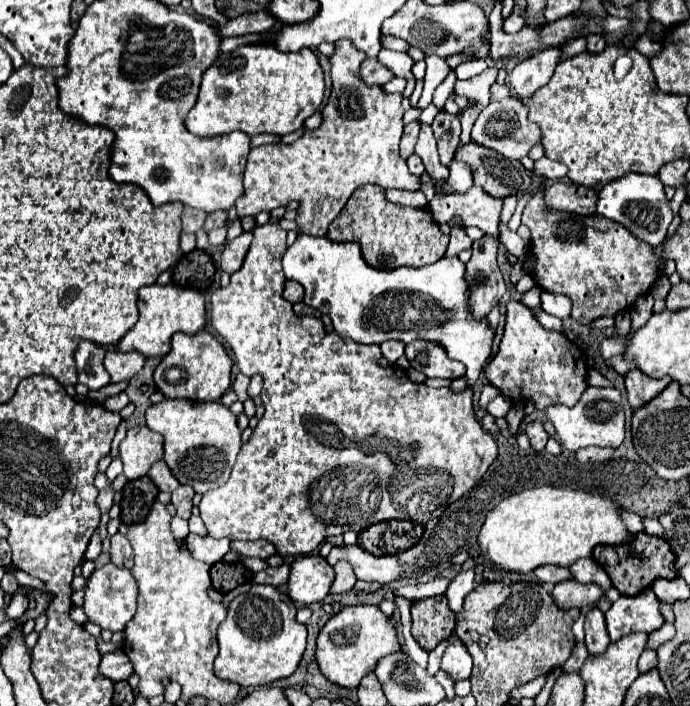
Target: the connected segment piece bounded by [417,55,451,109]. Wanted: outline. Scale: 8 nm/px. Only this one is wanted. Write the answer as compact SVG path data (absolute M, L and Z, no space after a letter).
M427 55L427 57L425 57L425 63L427 63L425 87L423 87L423 93L421 93L421 97L419 97L417 109L425 109L425 107L431 103L433 91L437 89L437 85L441 85L441 83L445 81L445 77L447 77L449 71L451 71L451 67L447 65L447 61L441 59L441 57L435 57L435 55Z

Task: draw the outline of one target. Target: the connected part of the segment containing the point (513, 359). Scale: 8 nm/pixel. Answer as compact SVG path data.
M509 301L505 335L497 355L485 367L487 381L513 405L533 403L545 411L549 405L573 407L587 385L587 357L581 347L555 331L543 329L531 309L519 301Z

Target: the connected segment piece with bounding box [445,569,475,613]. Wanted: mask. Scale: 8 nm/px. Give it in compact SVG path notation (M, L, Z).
M469 569L469 571L461 571L461 573L451 581L445 597L449 599L449 607L451 607L455 613L461 609L463 597L475 587L475 581L473 581L473 579L475 579L475 573L473 573L473 569Z

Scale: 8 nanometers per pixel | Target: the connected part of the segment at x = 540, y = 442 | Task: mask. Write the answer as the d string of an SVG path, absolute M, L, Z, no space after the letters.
M527 423L525 433L527 433L529 441L531 441L531 449L535 449L535 451L543 451L545 449L549 435L545 433L543 423Z

